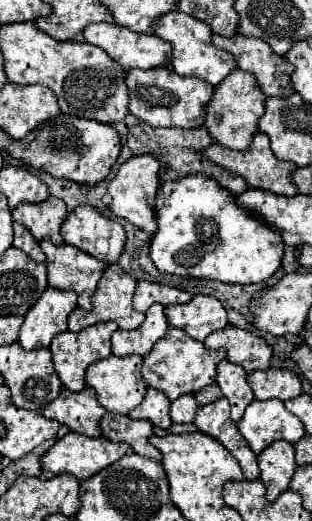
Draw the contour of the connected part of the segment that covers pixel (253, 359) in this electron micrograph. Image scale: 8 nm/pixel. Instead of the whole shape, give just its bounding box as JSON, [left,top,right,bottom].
[205,324,271,372]

